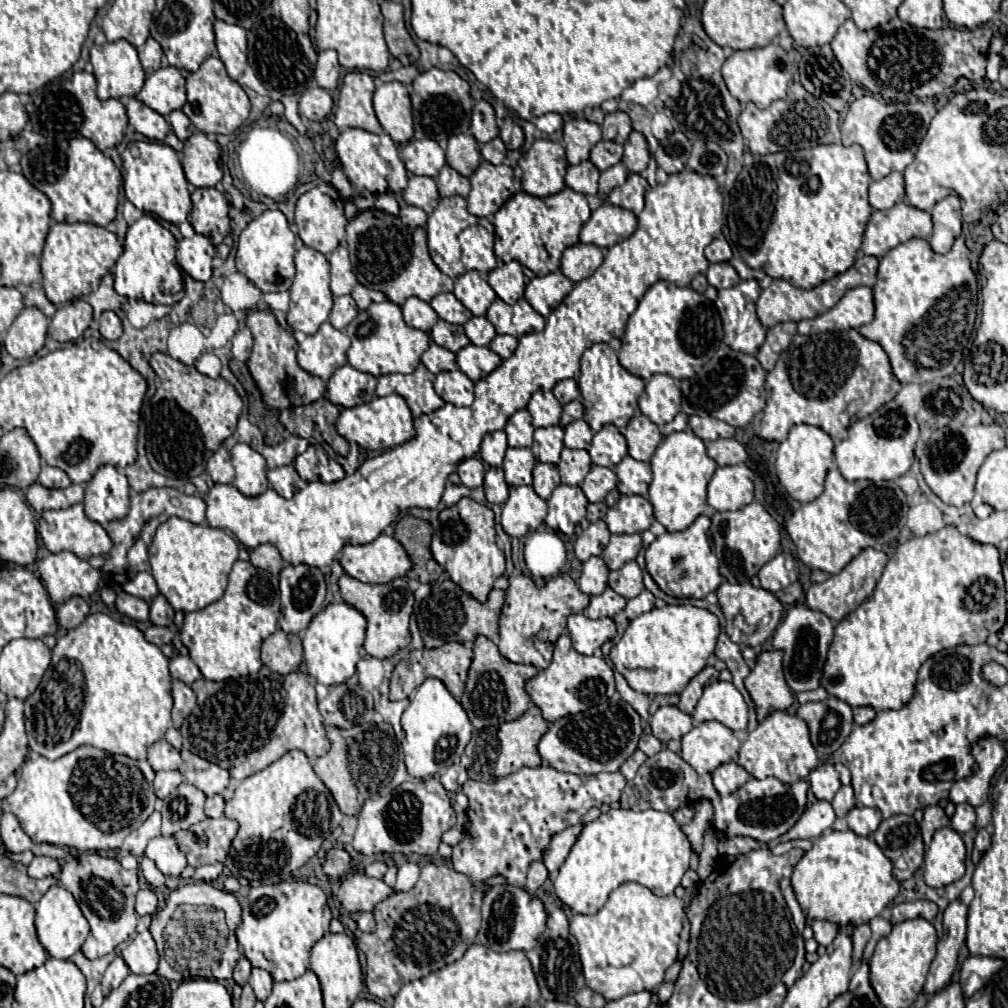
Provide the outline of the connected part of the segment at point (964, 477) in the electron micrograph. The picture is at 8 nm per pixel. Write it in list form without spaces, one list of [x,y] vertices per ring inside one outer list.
[[[955,425],[955,427],[943,427],[937,429],[931,439],[927,441],[925,453],[921,457],[921,473],[931,487],[931,491],[947,505],[963,507],[965,503],[971,503],[975,495],[975,475],[985,461],[985,457],[1005,447],[1003,427],[1001,425]]]

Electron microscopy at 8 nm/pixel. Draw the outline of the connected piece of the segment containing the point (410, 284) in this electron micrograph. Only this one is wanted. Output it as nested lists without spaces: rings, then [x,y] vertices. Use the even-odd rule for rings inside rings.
[[[367,209],[361,211],[355,219],[347,223],[347,247],[351,255],[351,265],[357,281],[369,289],[381,291],[389,301],[403,305],[409,297],[419,297],[421,301],[431,301],[439,293],[453,291],[453,279],[437,269],[437,265],[431,261],[429,251],[427,251],[427,233],[417,227],[409,229],[401,223],[399,217],[393,217],[385,211],[379,209]]]

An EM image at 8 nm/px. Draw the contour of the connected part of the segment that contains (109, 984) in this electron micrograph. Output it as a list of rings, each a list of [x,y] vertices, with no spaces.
[[[117,955],[117,957],[109,963],[107,971],[103,973],[103,979],[101,979],[103,993],[109,995],[115,987],[119,987],[119,985],[123,983],[123,979],[125,979],[127,975],[129,975],[129,967],[127,967],[127,963],[121,959],[121,955]]]

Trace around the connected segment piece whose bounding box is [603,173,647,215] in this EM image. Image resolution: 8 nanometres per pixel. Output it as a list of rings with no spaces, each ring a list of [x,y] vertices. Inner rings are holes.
[[[631,173],[625,181],[625,185],[621,187],[615,187],[605,199],[603,203],[609,203],[609,205],[617,205],[617,207],[623,207],[623,209],[629,209],[633,211],[635,215],[641,213],[645,201],[643,201],[643,195],[645,195],[645,187],[647,187],[647,181],[637,175],[637,173]]]

